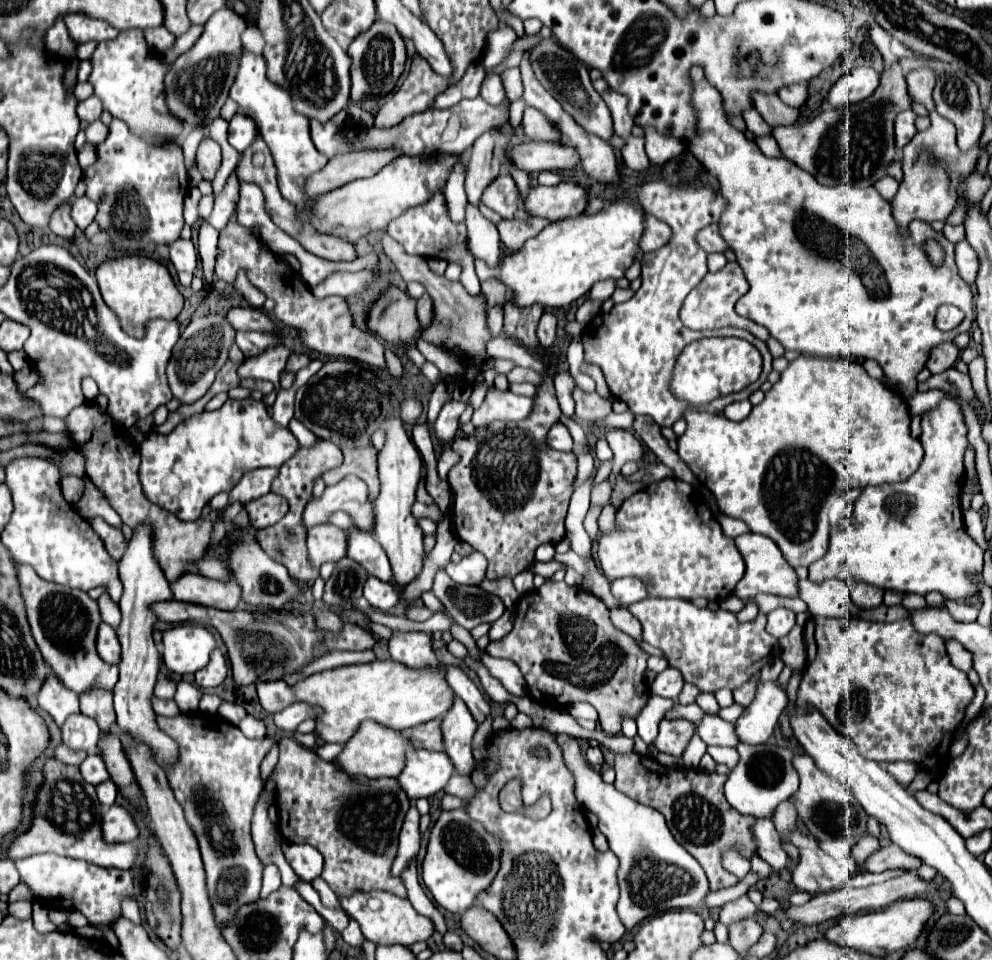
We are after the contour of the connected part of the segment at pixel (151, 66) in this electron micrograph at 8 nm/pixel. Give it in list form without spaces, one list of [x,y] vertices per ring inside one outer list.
[[[140,29],[120,31],[114,41],[98,43],[90,61],[92,73],[88,81],[94,87],[94,95],[112,117],[122,119],[134,133],[148,141],[170,141],[170,137],[176,137],[182,131],[182,123],[168,113],[164,103],[164,75],[168,73],[168,67],[158,55],[150,53]]]

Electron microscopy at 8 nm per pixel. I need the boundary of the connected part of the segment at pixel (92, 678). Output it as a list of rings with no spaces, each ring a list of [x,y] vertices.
[[[16,565],[16,569],[34,639],[44,661],[52,667],[60,683],[64,683],[64,687],[76,695],[84,695],[92,689],[114,691],[118,669],[112,665],[102,665],[102,659],[96,653],[96,633],[102,623],[98,601],[80,589],[46,583],[28,565]]]

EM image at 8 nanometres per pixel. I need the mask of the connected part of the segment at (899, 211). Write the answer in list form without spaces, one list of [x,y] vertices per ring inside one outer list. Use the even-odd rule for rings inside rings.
[[[932,111],[928,117],[932,125],[926,131],[916,133],[916,137],[904,147],[904,179],[900,183],[896,197],[892,199],[892,217],[898,223],[900,235],[904,237],[908,223],[914,219],[928,223],[944,221],[956,205],[956,183],[960,181],[960,177],[970,175],[976,169],[976,149],[962,153],[956,145],[952,123],[940,117],[936,111]]]

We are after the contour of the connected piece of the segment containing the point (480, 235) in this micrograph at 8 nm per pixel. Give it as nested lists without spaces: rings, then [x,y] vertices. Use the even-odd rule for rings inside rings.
[[[468,205],[466,211],[466,229],[468,229],[468,247],[476,259],[486,261],[490,267],[500,263],[500,239],[498,229],[490,223],[476,207]]]

